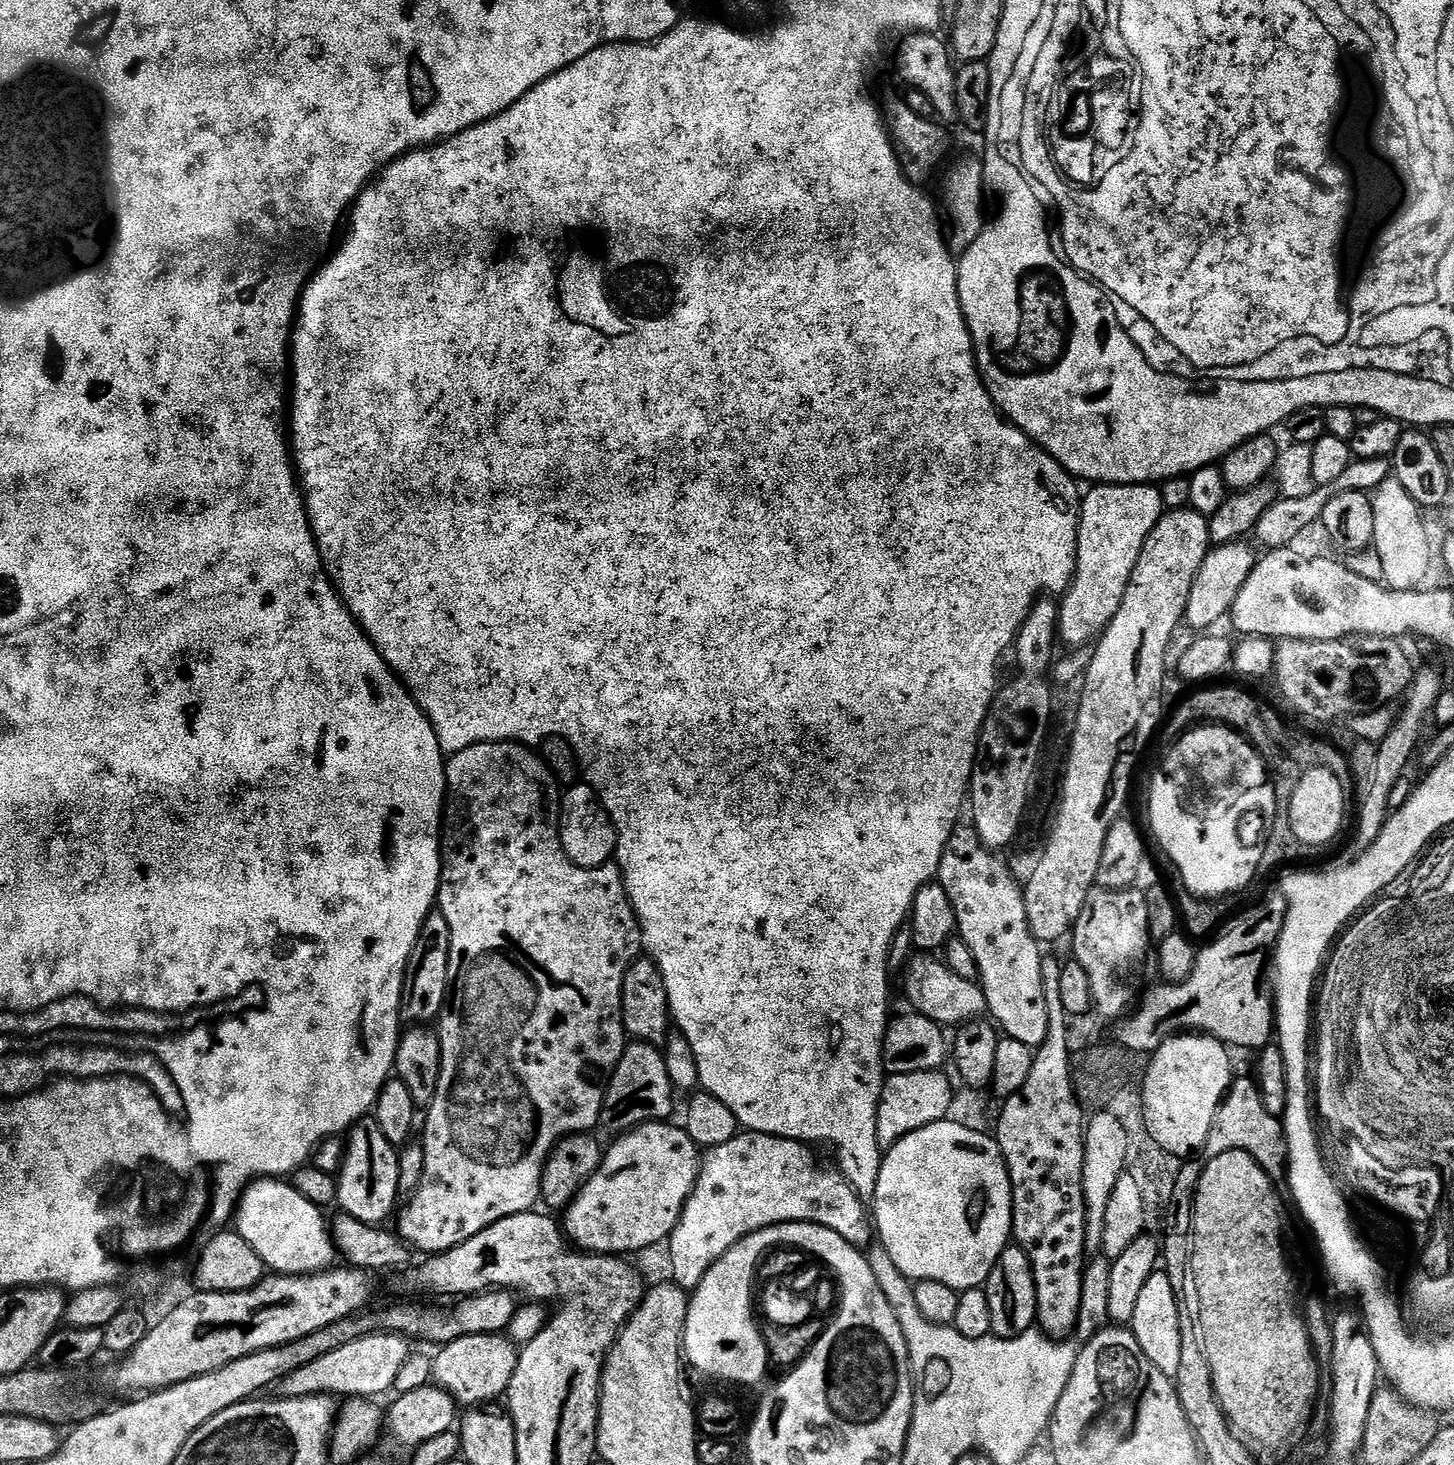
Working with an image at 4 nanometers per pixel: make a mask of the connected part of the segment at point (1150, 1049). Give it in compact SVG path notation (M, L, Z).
M1280 898L1254 905L1249 912L1242 913L1229 926L1225 936L1217 935L1215 939L1208 942L1213 944L1208 944L1205 948L1201 947L1197 951L1196 965L1191 978L1183 980L1181 984L1161 983L1160 988L1149 987L1143 993L1138 1007L1131 1013L1133 1016L1128 1024L1128 1041L1126 1041L1128 1051L1133 1054L1139 1052L1151 1054L1158 1051L1172 1037L1181 1034L1212 1036L1221 1044L1231 1046L1233 1049L1234 1047L1255 1048L1255 1050L1264 1048L1274 1036L1274 1008L1269 1001L1268 1004L1264 1001L1264 996L1260 993L1260 975L1264 972L1264 959L1267 956L1269 959L1270 950L1275 949L1276 942L1282 934L1285 911L1285 901Z

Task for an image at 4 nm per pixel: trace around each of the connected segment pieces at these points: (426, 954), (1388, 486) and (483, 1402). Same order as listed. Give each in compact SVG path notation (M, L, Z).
M439 910L432 911L418 934L418 942L410 954L408 973L404 975L404 993L400 999L400 1018L408 1026L428 1026L439 1021L448 998L450 970L450 926Z
M1395 475L1386 478L1382 486L1371 493L1374 510L1374 553L1380 559L1380 572L1383 583L1399 592L1410 592L1421 587L1428 576L1428 567L1432 564L1432 544L1428 541L1428 532L1424 529L1422 509L1406 494L1406 486L1398 482Z
M493 1334L490 1336L463 1336L457 1340L451 1340L449 1344L443 1345L440 1352L432 1360L432 1380L439 1387L448 1392L456 1401L457 1405L472 1404L468 1406L488 1406L491 1400L496 1400L505 1395L510 1386L510 1378L514 1378L514 1370L520 1361L517 1345L513 1344L504 1334Z

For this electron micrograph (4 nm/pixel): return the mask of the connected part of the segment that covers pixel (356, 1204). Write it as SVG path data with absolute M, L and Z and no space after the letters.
M365 1118L351 1129L348 1146L343 1153L343 1165L338 1173L338 1204L343 1215L352 1216L358 1222L373 1226L383 1225L392 1216L396 1200L401 1199L398 1190L400 1152L397 1145L386 1142L386 1134L375 1119Z

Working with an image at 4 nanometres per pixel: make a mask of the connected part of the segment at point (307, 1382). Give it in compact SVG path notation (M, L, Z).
M381 1330L377 1336L371 1336L371 1334L360 1336L356 1340L338 1346L338 1350L330 1350L330 1354L322 1354L322 1358L291 1372L282 1381L283 1395L288 1398L327 1396L329 1394L336 1398L341 1398L340 1396L346 1396L345 1398L377 1398L376 1396L382 1395L383 1392L389 1391L391 1393L395 1389L398 1372L402 1370L402 1366L406 1366L406 1362L409 1360L408 1344L409 1341L405 1337L399 1334L389 1334L384 1330Z

